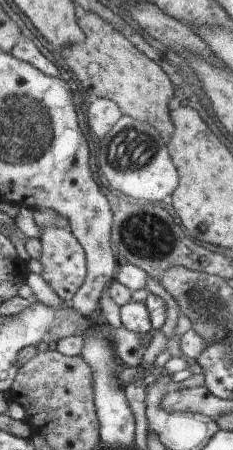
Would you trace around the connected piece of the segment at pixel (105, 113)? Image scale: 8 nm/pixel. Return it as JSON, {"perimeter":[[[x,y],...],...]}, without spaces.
{"perimeter":[[[106,98],[90,99],[88,114],[86,114],[88,116],[88,126],[98,138],[104,138],[122,115],[123,112],[120,107]]]}

